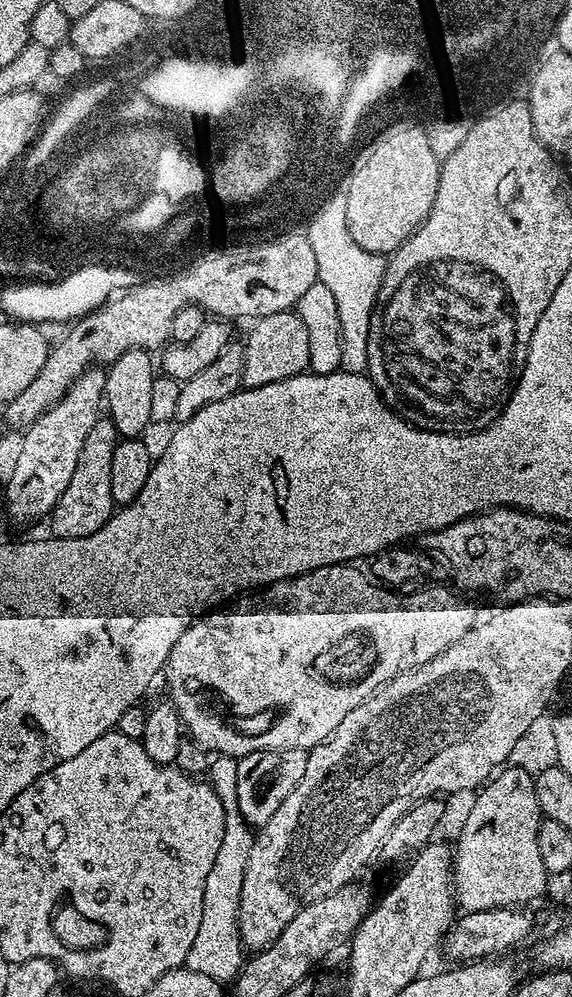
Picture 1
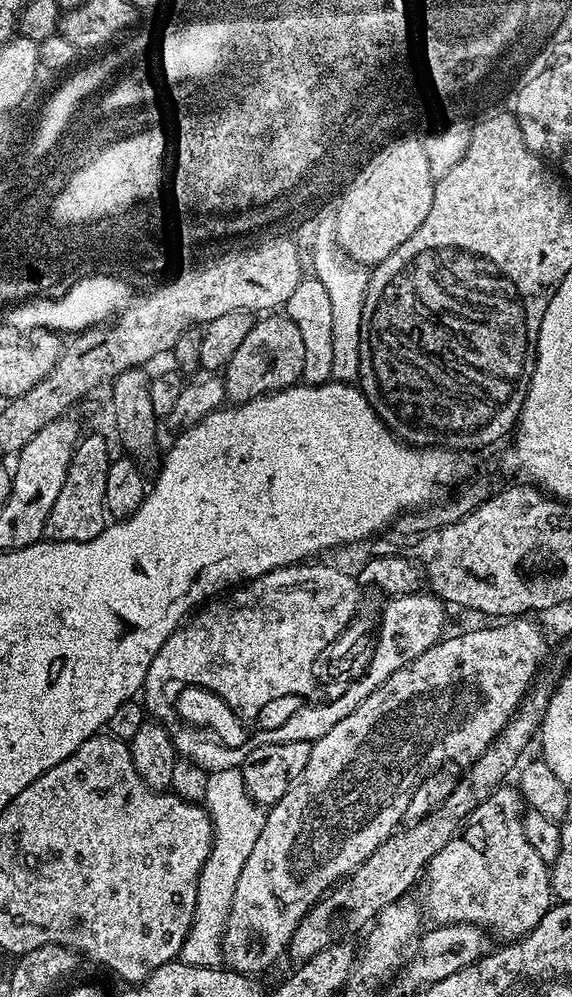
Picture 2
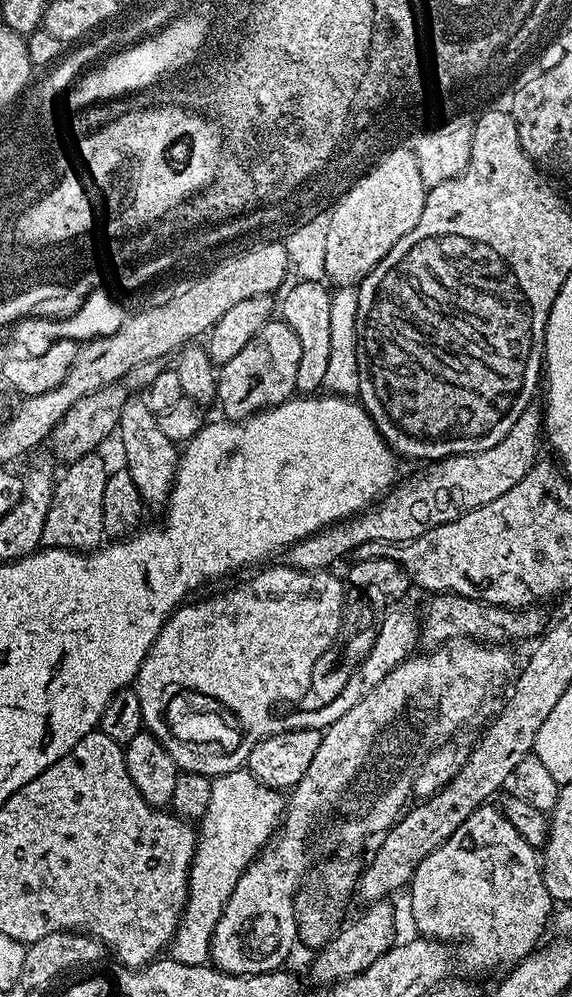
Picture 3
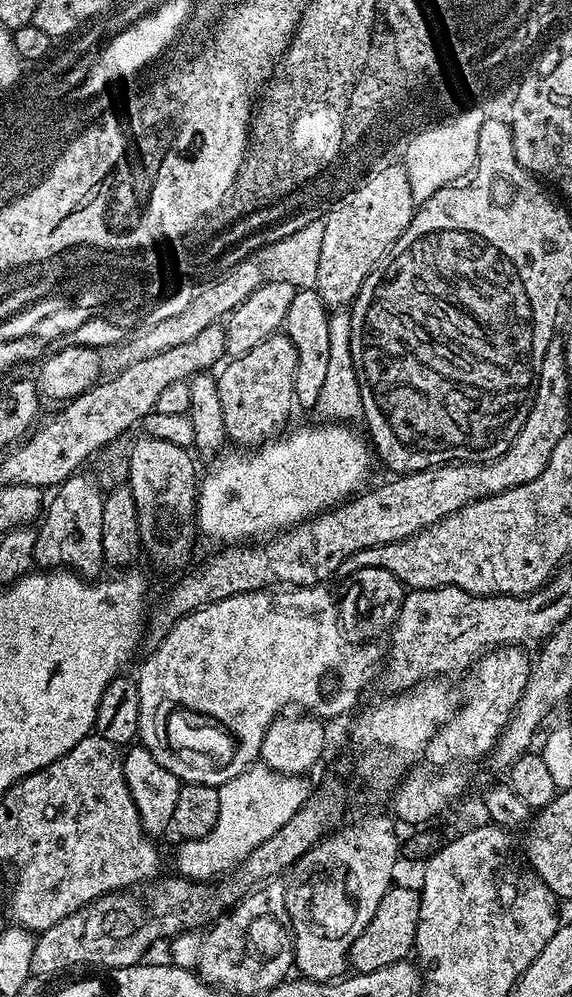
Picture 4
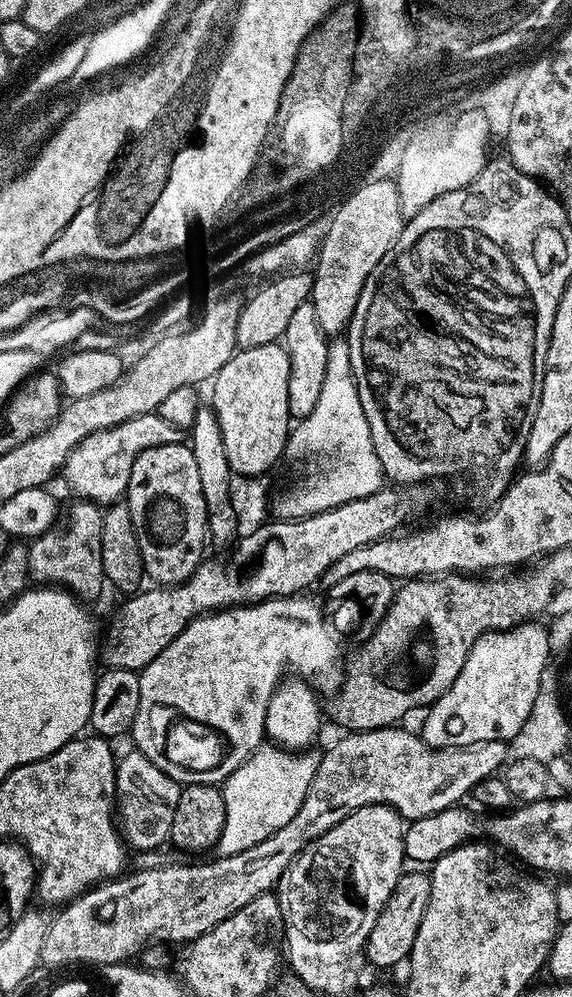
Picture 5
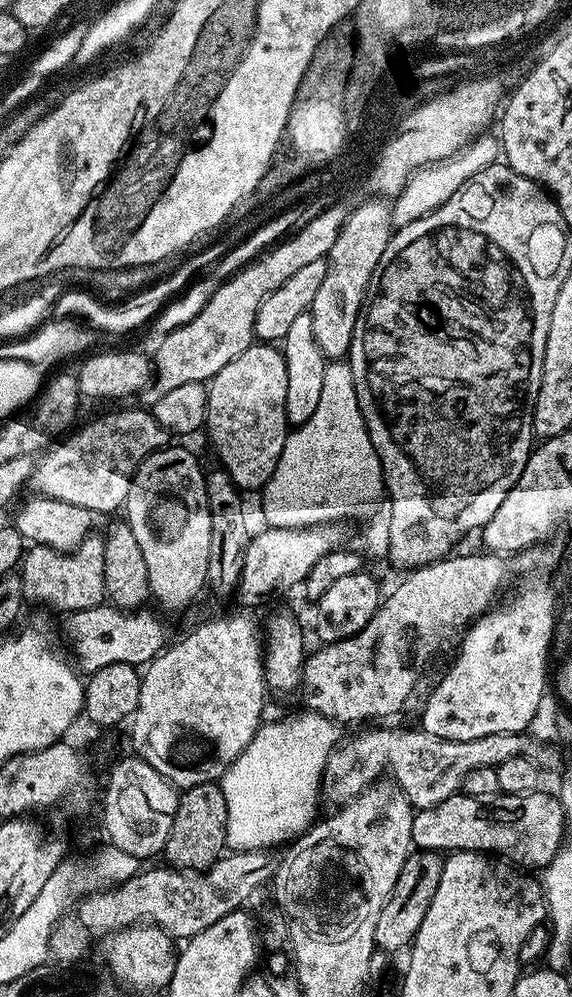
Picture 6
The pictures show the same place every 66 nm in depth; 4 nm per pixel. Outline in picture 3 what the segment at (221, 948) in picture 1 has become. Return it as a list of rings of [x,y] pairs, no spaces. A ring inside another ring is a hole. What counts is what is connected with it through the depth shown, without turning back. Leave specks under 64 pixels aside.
[[[247,770],[227,772],[212,780],[209,810],[199,825],[196,856],[188,871],[188,905],[168,947],[172,960],[188,966],[209,961],[213,932],[238,878],[272,839],[285,811],[285,793],[268,788]]]

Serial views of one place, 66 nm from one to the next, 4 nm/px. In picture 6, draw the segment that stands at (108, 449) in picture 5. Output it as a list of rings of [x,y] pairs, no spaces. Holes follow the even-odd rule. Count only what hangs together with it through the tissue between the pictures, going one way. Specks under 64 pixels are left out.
[[[139,407],[108,412],[90,421],[85,428],[77,427],[71,435],[61,439],[33,467],[31,491],[37,496],[86,506],[86,510],[101,514],[119,513],[138,466],[151,452],[165,447],[170,440],[170,433],[153,418],[151,411],[147,407]]]

